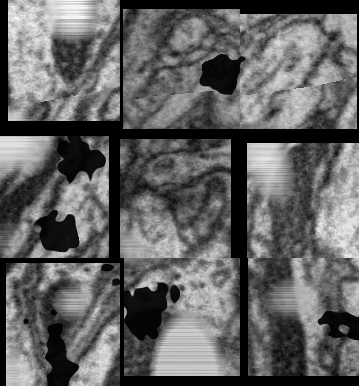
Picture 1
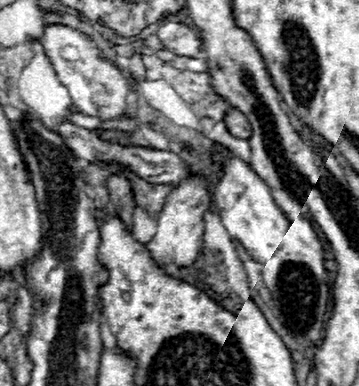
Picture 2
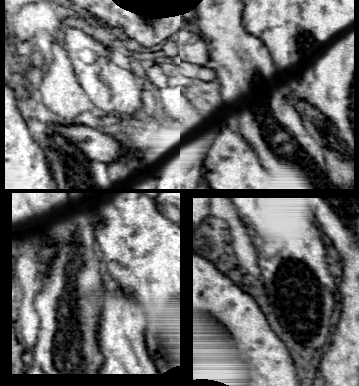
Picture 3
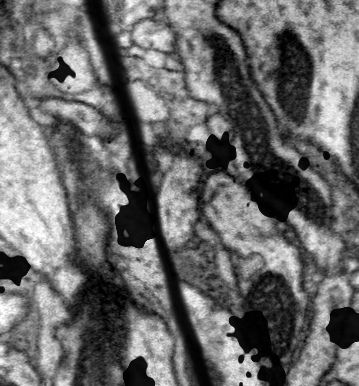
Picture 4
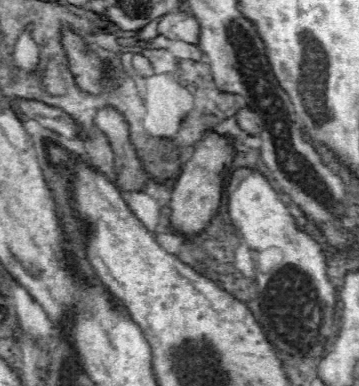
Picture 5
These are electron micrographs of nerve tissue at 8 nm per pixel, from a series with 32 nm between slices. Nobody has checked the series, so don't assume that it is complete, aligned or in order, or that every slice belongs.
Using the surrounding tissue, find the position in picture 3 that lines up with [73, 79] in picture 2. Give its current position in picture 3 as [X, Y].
[92, 82]

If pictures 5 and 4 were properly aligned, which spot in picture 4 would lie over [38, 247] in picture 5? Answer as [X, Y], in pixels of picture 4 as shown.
[57, 241]

